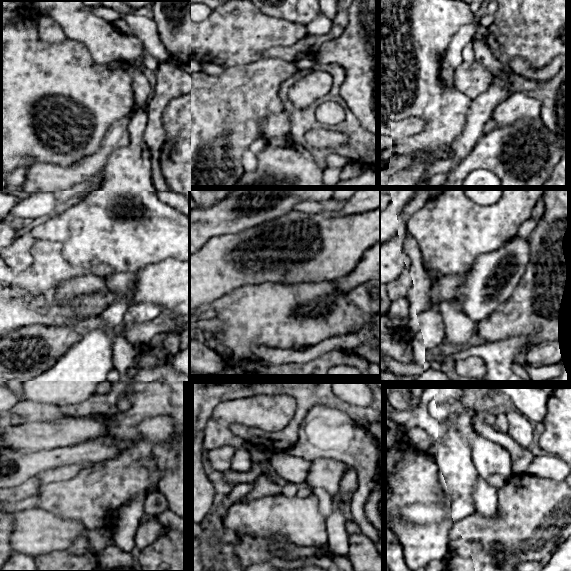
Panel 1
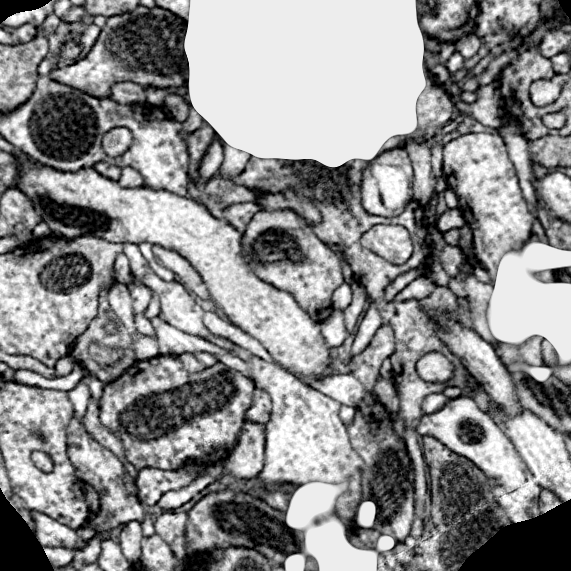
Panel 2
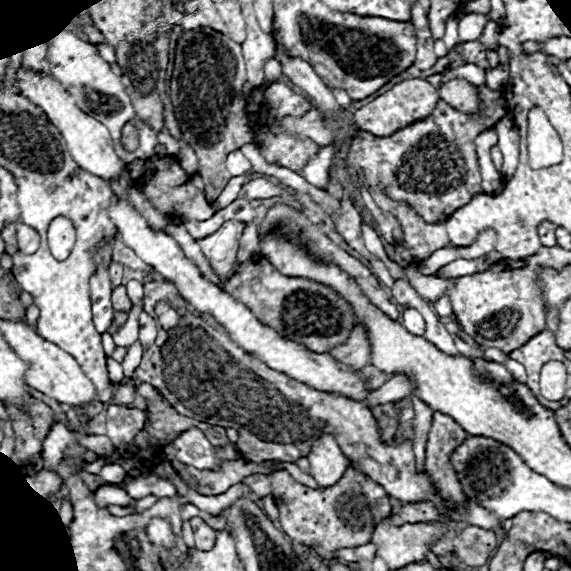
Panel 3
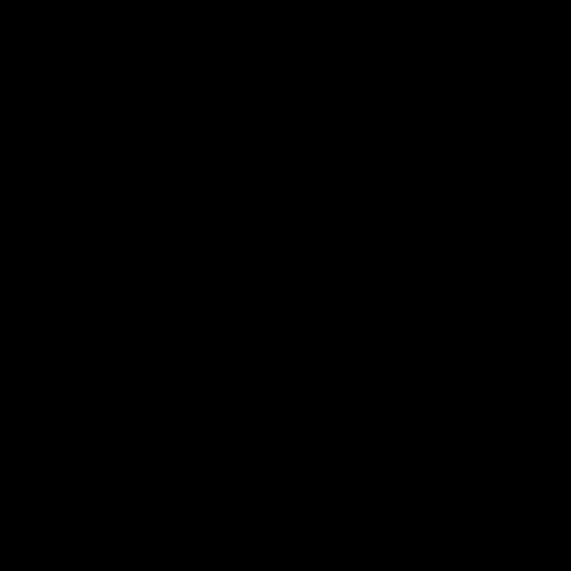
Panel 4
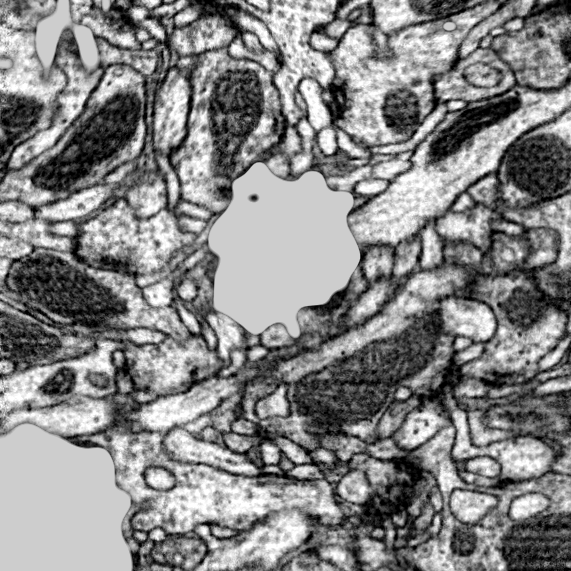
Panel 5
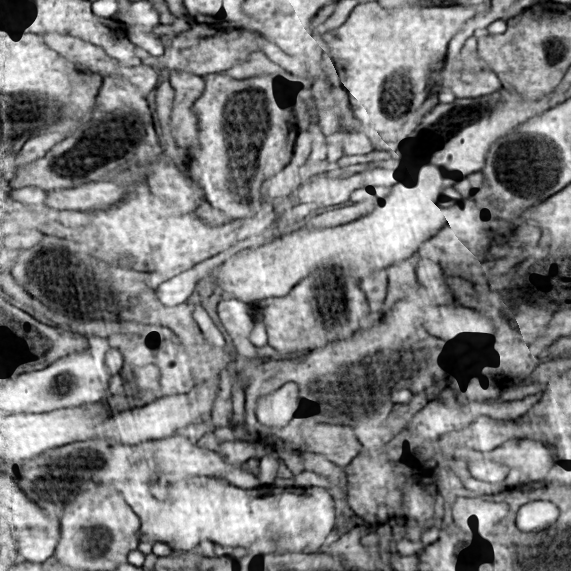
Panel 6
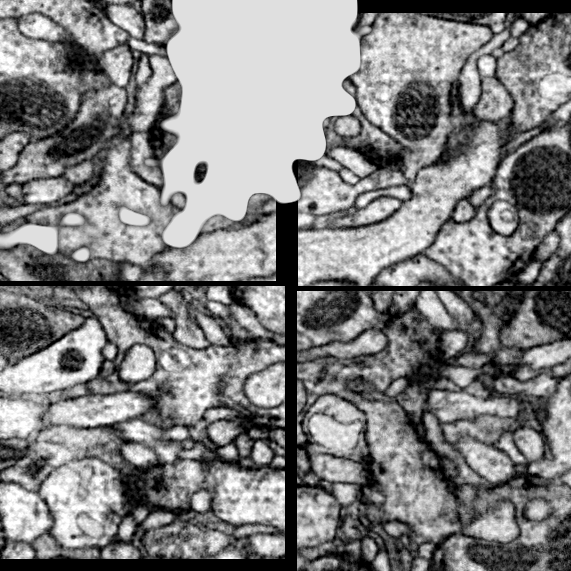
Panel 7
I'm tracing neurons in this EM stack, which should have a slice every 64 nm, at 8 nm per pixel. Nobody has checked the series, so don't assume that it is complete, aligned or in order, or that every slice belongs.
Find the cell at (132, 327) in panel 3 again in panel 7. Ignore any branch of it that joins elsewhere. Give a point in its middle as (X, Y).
(262, 453)

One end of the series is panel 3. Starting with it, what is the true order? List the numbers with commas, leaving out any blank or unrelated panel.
3, 5, 6, 2, 7, 1

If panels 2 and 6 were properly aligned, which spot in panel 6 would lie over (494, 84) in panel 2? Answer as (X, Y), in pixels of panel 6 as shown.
(363, 570)

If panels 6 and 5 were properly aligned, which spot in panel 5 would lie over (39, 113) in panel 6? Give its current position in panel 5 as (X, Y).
(33, 117)

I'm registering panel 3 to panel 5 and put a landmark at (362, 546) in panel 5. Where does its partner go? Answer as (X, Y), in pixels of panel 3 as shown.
(71, 447)

